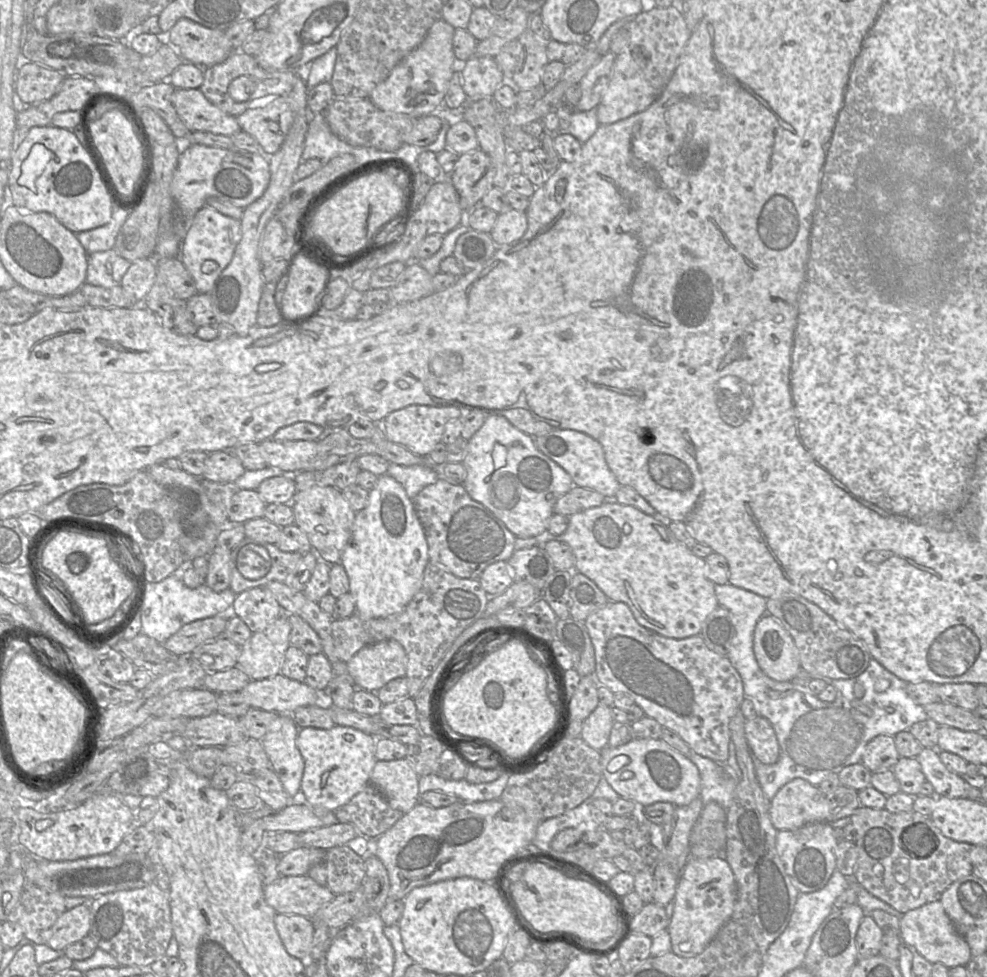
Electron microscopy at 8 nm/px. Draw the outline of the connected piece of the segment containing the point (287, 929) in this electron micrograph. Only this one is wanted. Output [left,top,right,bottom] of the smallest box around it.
[274,913,315,961]

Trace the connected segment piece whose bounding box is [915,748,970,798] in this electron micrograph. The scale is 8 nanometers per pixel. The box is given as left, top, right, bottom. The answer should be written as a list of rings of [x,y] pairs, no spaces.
[[[923,748],[915,758],[919,761],[926,780],[932,784],[936,796],[967,798],[970,785],[962,776],[947,769],[947,767],[941,762],[939,751],[936,748]]]

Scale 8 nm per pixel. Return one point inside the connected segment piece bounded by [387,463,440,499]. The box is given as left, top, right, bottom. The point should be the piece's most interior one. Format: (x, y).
(414, 478)

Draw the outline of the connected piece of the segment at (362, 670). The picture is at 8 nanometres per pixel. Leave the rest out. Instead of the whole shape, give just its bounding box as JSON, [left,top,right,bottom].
[348,639,407,692]

